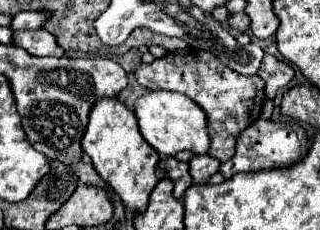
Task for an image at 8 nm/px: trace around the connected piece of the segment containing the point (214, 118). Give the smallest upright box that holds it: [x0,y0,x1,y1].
[136,48,264,162]

